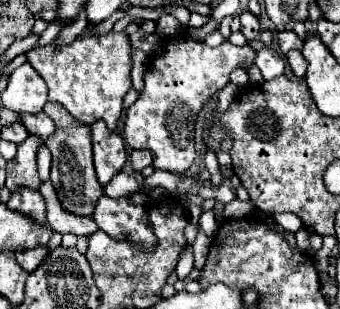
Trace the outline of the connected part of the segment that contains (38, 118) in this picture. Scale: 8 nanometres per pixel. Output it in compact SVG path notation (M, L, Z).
M38 112L38 114L24 114L20 116L20 122L26 126L26 130L30 134L38 134L46 140L46 136L50 136L54 132L54 122L44 114L44 112Z

